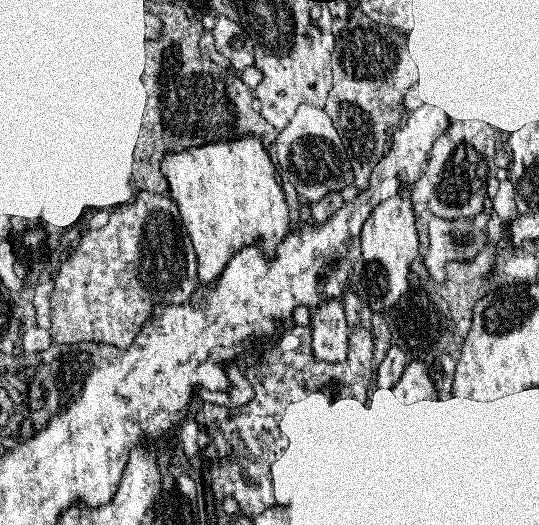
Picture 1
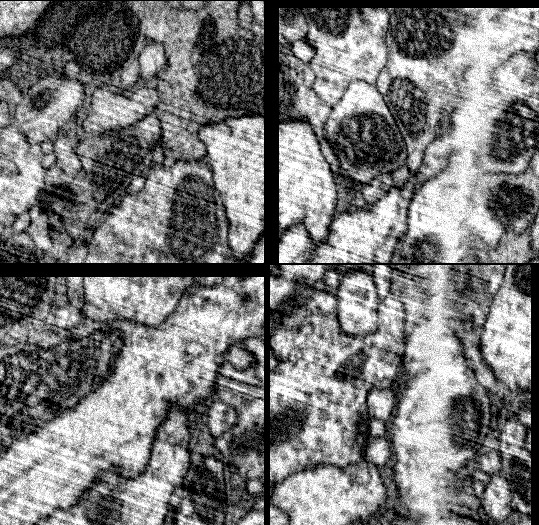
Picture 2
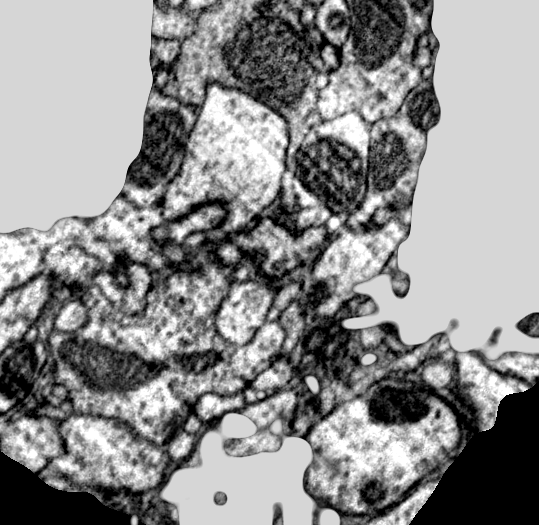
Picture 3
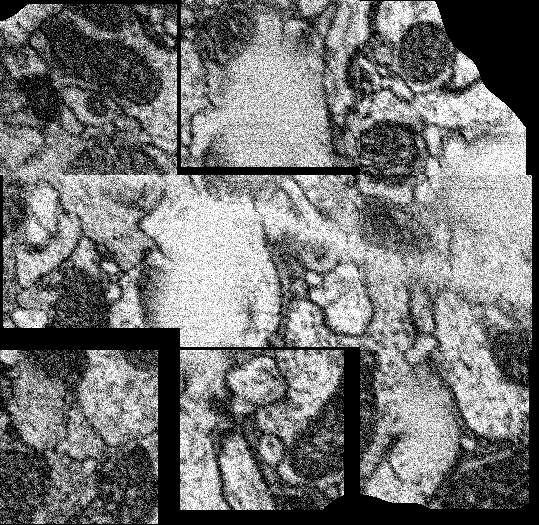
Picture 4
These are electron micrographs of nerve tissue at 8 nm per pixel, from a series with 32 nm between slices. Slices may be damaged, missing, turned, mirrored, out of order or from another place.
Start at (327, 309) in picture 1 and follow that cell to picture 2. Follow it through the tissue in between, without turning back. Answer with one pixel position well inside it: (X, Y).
(357, 301)

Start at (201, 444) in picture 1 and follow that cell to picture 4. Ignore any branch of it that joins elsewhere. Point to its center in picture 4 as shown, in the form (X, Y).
(271, 449)

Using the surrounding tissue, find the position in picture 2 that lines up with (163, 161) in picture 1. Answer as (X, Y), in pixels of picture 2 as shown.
(199, 127)

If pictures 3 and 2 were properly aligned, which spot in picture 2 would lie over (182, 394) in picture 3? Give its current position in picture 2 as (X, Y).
(351, 406)

